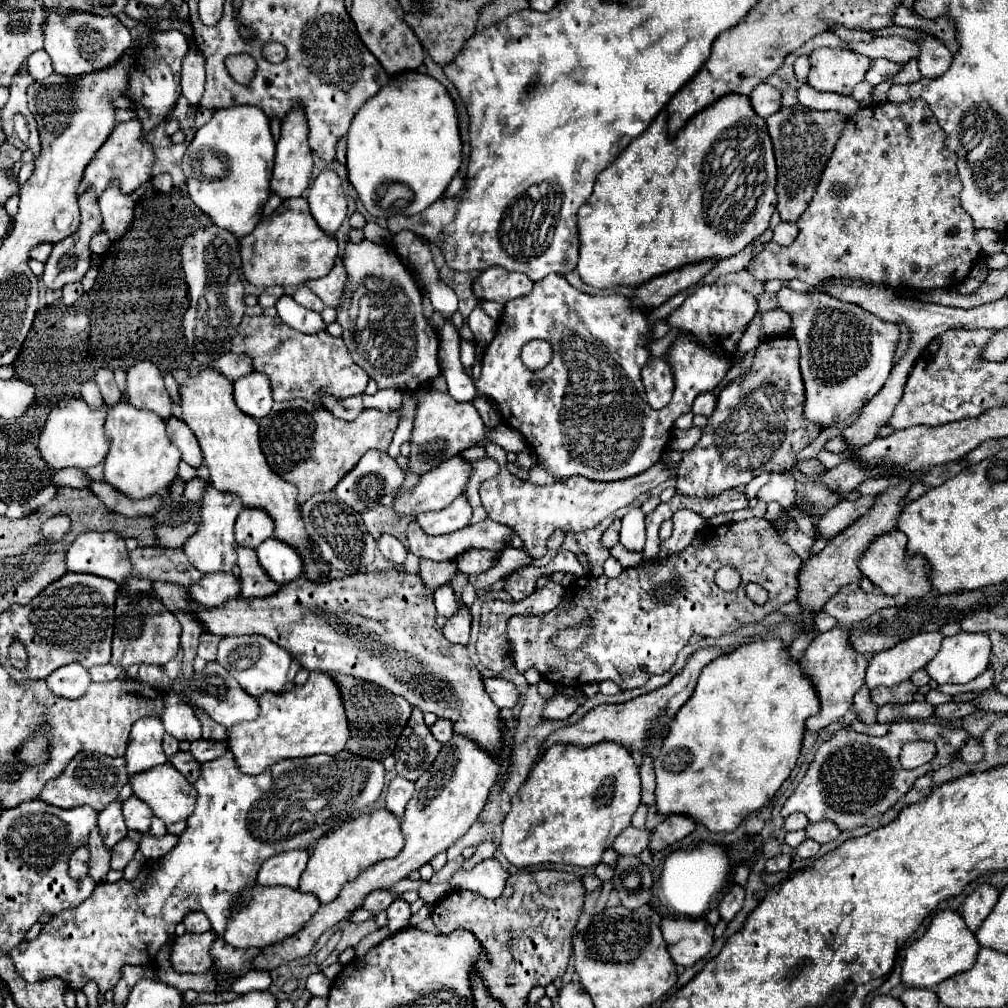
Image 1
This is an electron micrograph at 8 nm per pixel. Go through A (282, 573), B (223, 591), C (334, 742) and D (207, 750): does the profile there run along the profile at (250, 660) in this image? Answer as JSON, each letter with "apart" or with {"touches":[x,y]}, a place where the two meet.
{"A":"apart","B":"apart","C":{"touches":[270,692]},"D":"apart"}

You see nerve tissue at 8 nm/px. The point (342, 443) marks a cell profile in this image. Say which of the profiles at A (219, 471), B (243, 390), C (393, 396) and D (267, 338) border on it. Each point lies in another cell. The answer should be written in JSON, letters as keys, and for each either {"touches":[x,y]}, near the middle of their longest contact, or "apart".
{"A":{"touches":[270,466]},"B":{"touches":[268,413]},"C":{"touches":[383,411]},"D":{"touches":[299,399]}}

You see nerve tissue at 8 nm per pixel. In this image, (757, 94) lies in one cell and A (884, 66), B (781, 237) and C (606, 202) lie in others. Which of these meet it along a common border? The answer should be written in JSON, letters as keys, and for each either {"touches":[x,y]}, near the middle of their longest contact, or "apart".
{"A":"apart","B":"apart","C":{"touches":[754,110]}}

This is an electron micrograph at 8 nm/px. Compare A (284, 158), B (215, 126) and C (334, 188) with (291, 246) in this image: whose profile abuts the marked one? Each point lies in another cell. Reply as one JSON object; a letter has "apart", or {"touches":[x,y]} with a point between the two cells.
{"A":{"touches":[292,197]},"B":{"touches":[252,231]},"C":{"touches":[316,220]}}

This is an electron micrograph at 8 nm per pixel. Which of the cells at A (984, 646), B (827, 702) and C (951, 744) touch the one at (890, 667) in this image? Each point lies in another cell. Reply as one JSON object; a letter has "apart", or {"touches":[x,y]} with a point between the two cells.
{"A":{"touches":[935,654]},"B":{"touches":[866,669]},"C":"apart"}

